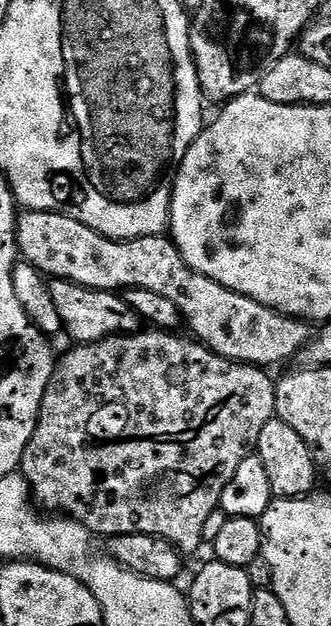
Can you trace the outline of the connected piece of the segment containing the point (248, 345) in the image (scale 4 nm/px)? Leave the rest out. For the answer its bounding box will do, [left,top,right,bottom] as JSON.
[17,210,311,369]

